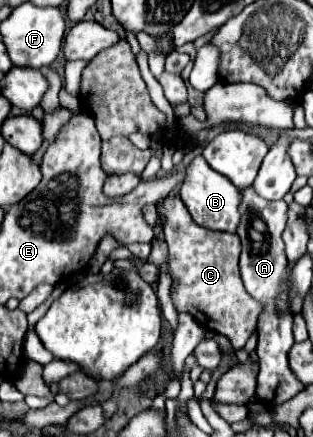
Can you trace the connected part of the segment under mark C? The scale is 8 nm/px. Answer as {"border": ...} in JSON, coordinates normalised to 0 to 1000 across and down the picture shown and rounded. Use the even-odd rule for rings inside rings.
{"border":[[[540,446],[521,460],[514,487],[534,497],[521,529],[540,561],[540,625],[572,643],[559,666],[546,666],[559,707],[610,716],[649,753],[681,753],[700,767],[719,767],[744,799],[770,799],[818,753],[834,698],[821,698],[776,657],[764,629],[770,551],[757,533],[668,529],[629,515],[572,446]]]}

